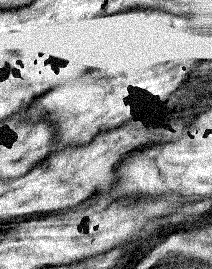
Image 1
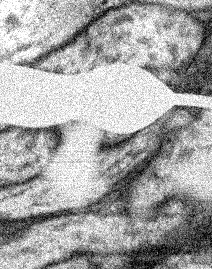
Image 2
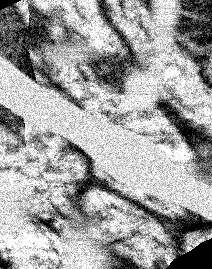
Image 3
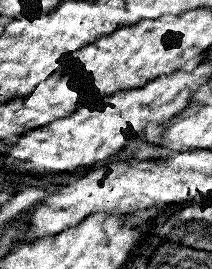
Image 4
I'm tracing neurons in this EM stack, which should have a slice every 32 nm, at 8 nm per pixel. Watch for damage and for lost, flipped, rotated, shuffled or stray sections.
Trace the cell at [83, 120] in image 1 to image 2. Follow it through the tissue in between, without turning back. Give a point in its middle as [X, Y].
[114, 46]

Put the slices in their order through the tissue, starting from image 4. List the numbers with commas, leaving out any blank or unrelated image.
4, 3, 2, 1

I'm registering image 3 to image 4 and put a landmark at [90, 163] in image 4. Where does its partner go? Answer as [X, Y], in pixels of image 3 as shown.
[160, 109]

